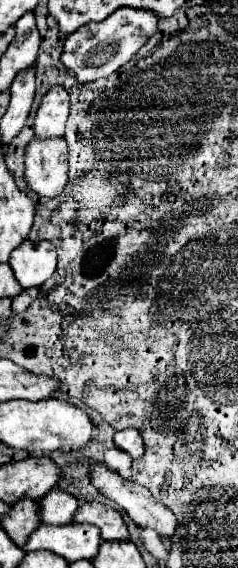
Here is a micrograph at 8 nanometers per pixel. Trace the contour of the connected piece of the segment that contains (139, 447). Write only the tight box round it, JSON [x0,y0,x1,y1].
[114,428,144,458]

